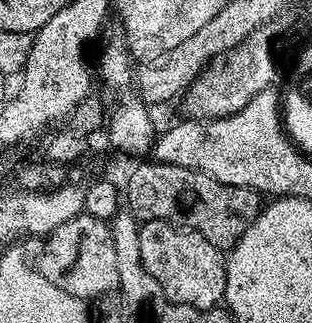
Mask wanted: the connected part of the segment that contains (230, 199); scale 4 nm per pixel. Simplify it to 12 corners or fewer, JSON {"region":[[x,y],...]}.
{"region":[[142,161],[124,183],[139,221],[173,221],[229,249],[263,196]]}

